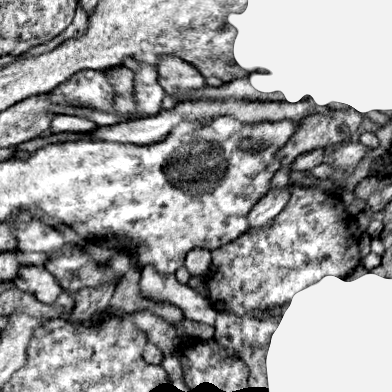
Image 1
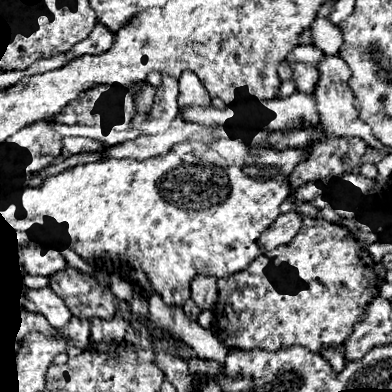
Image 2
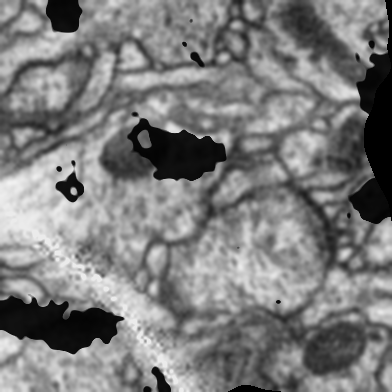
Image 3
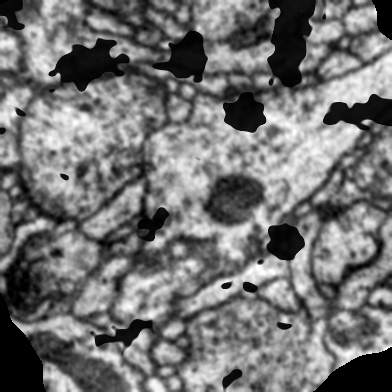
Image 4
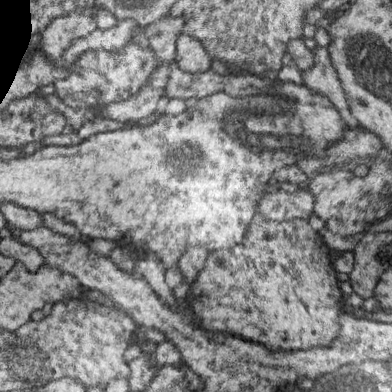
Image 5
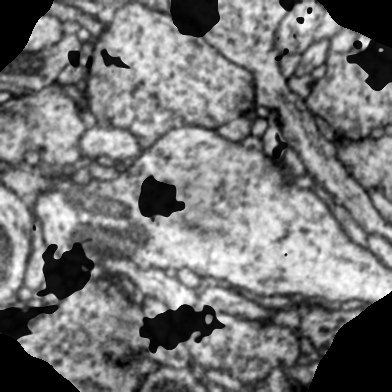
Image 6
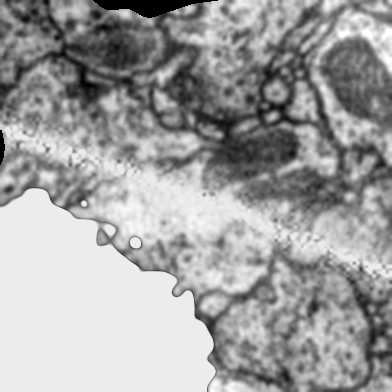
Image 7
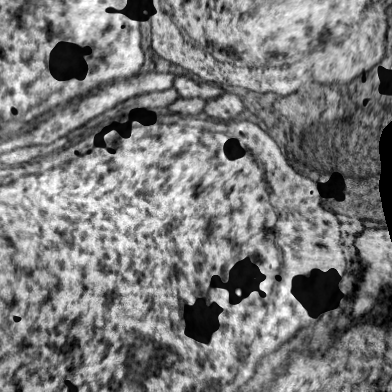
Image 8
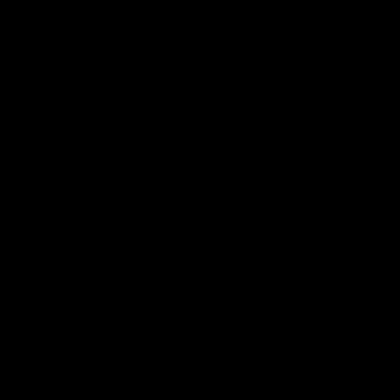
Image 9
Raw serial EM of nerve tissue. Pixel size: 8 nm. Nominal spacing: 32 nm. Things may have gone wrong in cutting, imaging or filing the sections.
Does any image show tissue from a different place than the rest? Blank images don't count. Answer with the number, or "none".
8

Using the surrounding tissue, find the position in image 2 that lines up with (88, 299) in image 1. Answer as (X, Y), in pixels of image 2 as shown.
(101, 329)

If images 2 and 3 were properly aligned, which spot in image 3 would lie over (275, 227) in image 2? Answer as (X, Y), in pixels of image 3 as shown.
(220, 187)

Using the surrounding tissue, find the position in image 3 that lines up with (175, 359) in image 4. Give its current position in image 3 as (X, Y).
(226, 32)

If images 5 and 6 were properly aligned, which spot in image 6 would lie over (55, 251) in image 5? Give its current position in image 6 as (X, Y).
(354, 196)

